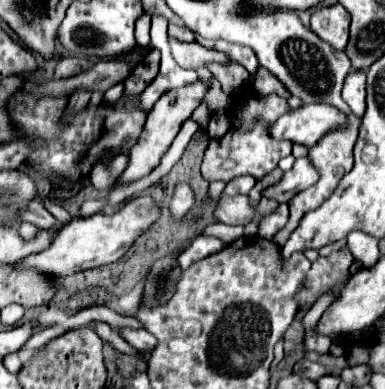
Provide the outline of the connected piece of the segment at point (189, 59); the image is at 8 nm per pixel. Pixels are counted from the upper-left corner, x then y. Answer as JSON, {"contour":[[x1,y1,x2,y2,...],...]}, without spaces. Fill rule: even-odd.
{"contour":[[168,37,170,43,170,53,174,57,174,61,180,67,186,69,198,69,204,67,206,63,226,63,226,55,214,49,206,49,200,43,180,43,174,37]]}

